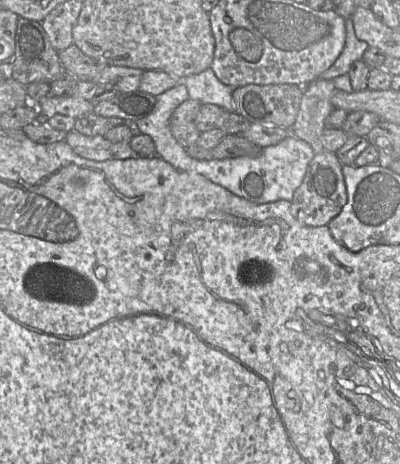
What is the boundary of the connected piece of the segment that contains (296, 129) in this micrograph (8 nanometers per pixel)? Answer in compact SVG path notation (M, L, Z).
M317 78L304 87L296 121L290 135L308 144L317 142L325 129L325 120L335 108L330 99L336 89L332 80Z

